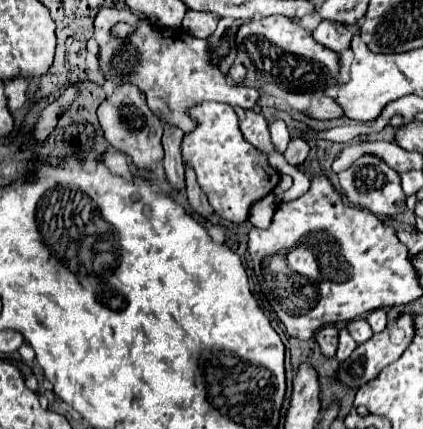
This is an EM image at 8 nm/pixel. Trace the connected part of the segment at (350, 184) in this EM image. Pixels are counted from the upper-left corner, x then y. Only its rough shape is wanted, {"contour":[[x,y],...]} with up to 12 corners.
{"contour":[[377,157],[339,173],[351,205],[391,217],[405,211],[399,173]]}

